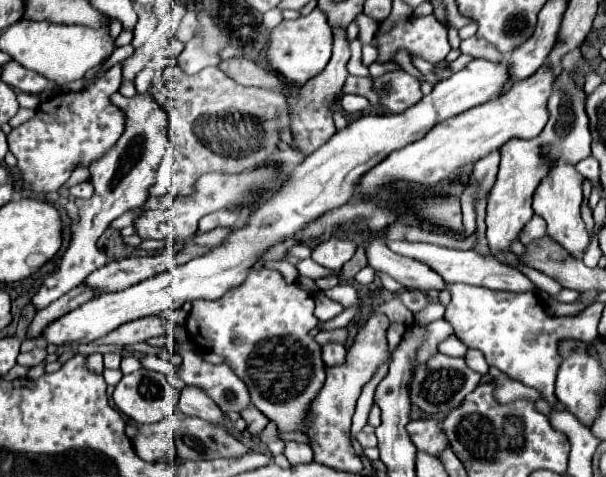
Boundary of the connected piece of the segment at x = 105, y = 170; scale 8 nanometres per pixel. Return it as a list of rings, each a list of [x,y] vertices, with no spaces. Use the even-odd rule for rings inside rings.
[[[116,92],[112,96],[112,102],[116,102],[120,110],[128,110],[128,130],[120,136],[120,142],[116,142],[116,146],[108,154],[104,154],[104,158],[100,158],[100,162],[94,162],[90,166],[94,196],[90,200],[76,200],[80,222],[72,226],[72,244],[66,250],[58,272],[54,276],[48,276],[44,280],[46,290],[38,290],[32,298],[36,310],[46,308],[72,288],[80,286],[90,272],[108,262],[106,254],[100,254],[100,250],[96,248],[100,230],[108,228],[108,224],[124,212],[144,206],[148,200],[148,190],[156,182],[156,170],[168,144],[168,118],[164,110],[158,110],[156,102],[152,102],[148,94],[124,98],[120,92]]]

